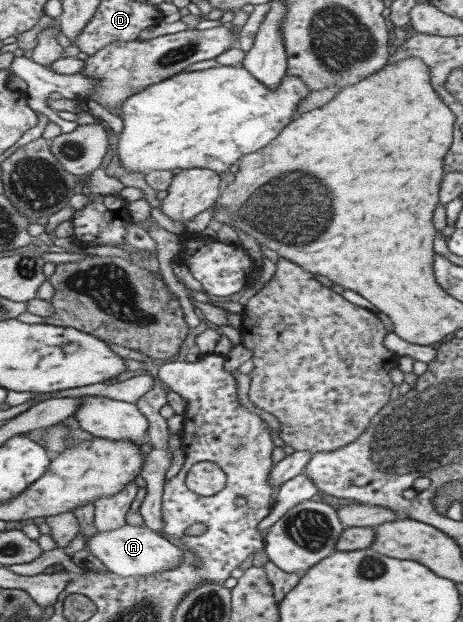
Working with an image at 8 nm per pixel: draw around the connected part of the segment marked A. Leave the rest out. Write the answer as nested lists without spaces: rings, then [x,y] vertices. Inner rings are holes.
[[[129,525],[98,531],[91,539],[85,541],[85,548],[91,551],[109,571],[117,576],[153,576],[160,571],[174,569],[184,561],[184,551],[172,541],[151,531],[145,525]]]

